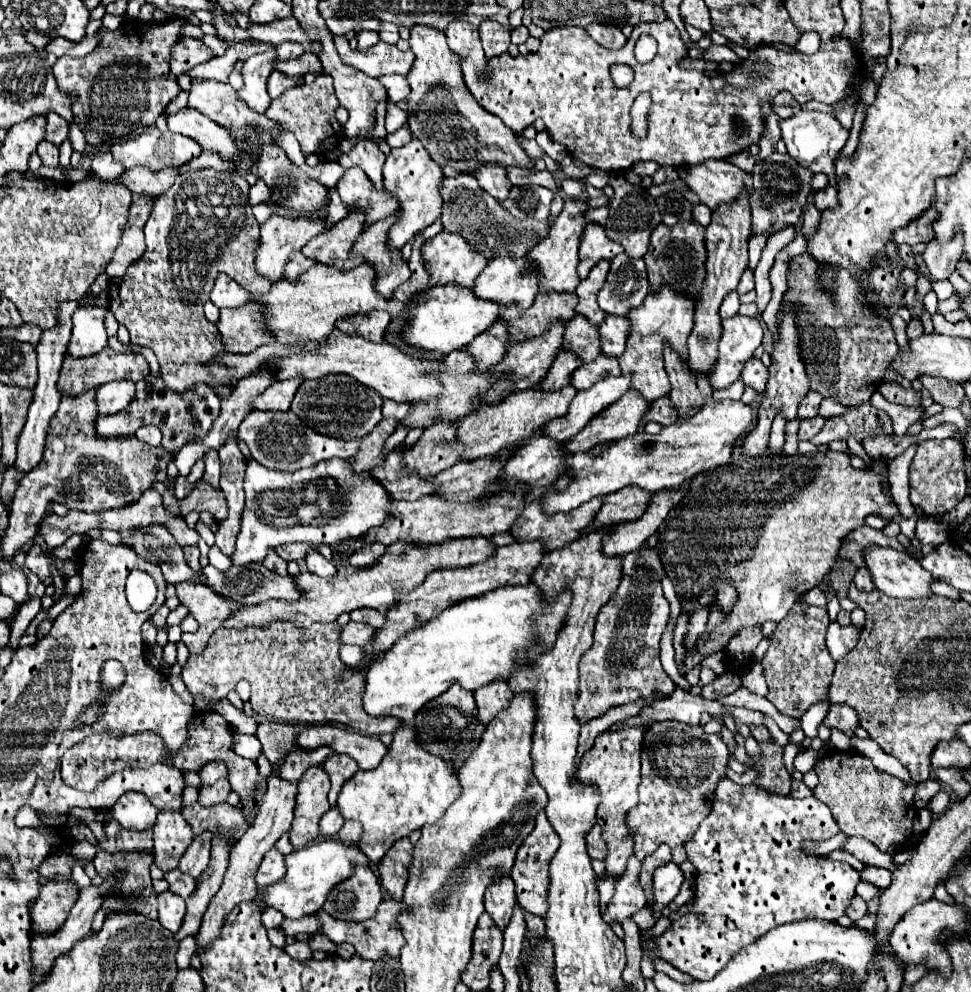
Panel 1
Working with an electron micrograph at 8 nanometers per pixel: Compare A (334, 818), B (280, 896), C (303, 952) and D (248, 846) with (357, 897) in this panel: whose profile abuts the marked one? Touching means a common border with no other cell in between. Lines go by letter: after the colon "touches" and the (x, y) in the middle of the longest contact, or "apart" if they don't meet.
A: apart
B: touches (342, 880)
C: apart
D: apart

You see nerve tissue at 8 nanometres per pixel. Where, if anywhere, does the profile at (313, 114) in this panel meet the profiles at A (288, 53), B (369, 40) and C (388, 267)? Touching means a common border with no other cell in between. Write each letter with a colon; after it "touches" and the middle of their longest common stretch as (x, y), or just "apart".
A: apart
B: apart
C: apart

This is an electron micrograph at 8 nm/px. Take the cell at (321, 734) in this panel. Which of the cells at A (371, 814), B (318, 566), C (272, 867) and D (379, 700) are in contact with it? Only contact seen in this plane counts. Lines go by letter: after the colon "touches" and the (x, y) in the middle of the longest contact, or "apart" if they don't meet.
A: touches (378, 764)
B: apart
C: apart
D: apart

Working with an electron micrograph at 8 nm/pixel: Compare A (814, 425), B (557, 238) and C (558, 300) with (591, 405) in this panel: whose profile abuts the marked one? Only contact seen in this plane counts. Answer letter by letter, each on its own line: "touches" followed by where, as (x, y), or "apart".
A: apart
B: apart
C: apart

